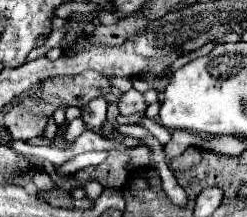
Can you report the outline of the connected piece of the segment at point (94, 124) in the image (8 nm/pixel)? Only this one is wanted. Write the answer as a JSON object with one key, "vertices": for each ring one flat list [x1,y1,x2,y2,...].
{"vertices":[[96,97,96,99,92,99,92,103,90,105,86,105,82,111,84,111,84,115,82,115,82,119,94,129,94,133,98,133,100,131,100,127,102,127,102,123,106,121,106,99,104,97]]}

